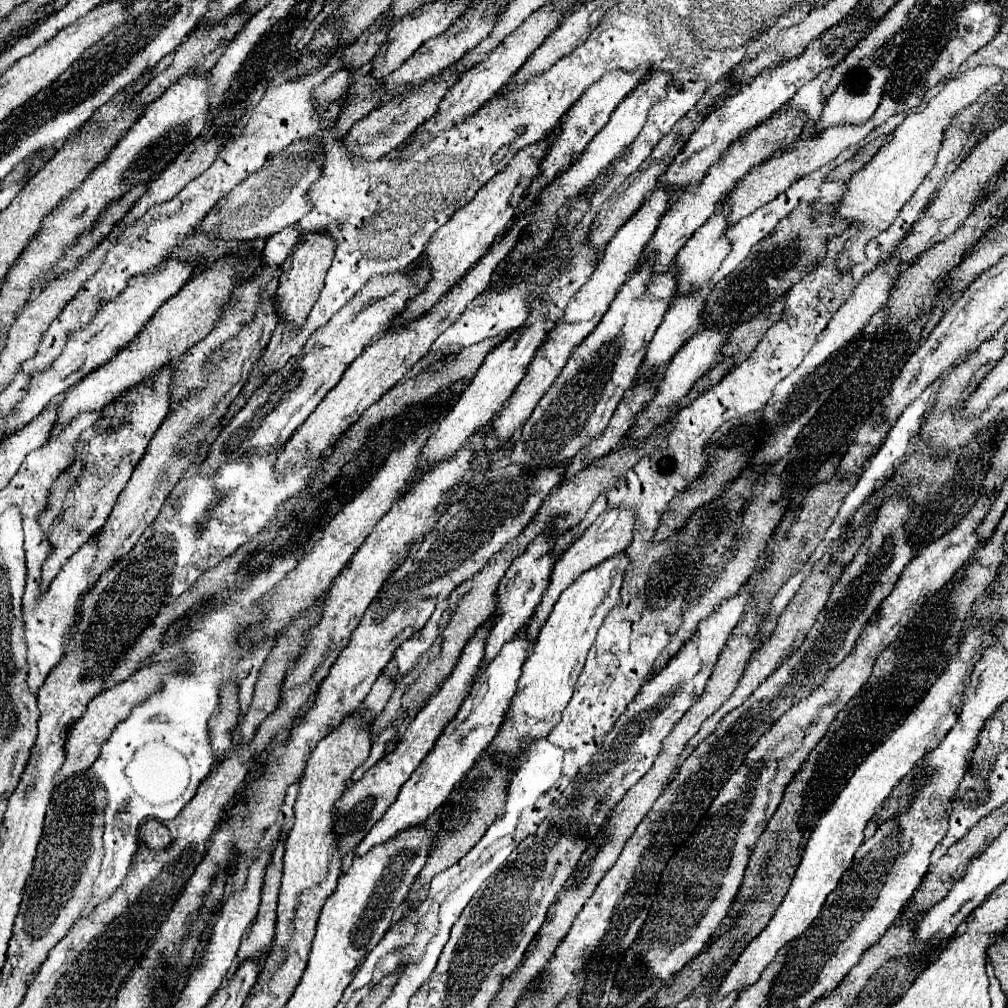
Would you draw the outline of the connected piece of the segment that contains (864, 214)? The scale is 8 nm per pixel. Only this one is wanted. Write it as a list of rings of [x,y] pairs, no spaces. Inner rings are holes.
[[[974,66],[962,72],[960,76],[946,80],[944,88],[934,98],[928,100],[928,106],[922,112],[908,114],[906,120],[894,130],[894,138],[886,146],[882,146],[860,172],[852,176],[846,194],[842,198],[842,204],[838,208],[838,214],[846,218],[854,218],[854,226],[858,226],[860,222],[864,226],[856,238],[846,242],[846,252],[842,254],[840,264],[848,266],[866,260],[864,248],[868,240],[880,234],[882,230],[886,230],[896,220],[902,206],[922,184],[924,176],[934,168],[946,128],[962,114],[962,110],[974,104],[990,86],[998,84],[1002,80],[1002,74],[1004,70],[1000,66]]]

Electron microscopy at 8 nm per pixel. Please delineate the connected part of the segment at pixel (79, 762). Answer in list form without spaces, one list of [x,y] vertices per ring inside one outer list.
[[[152,664],[148,668],[142,668],[142,670],[134,672],[128,680],[124,680],[124,682],[100,692],[96,698],[92,698],[88,702],[86,714],[72,724],[72,728],[66,736],[66,760],[64,760],[58,776],[54,778],[54,784],[58,786],[62,780],[70,778],[72,774],[86,772],[92,766],[94,758],[98,758],[100,744],[110,738],[116,724],[120,720],[126,720],[126,716],[130,716],[130,710],[134,708],[134,704],[140,704],[142,700],[146,700],[150,694],[154,694],[160,688],[162,674],[168,674],[168,672],[174,672],[174,670],[176,670],[174,664]]]

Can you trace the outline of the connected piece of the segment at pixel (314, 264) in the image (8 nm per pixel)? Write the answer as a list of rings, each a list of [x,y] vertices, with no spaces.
[[[308,232],[306,236],[300,236],[298,244],[292,248],[290,256],[282,264],[280,286],[276,292],[280,318],[290,320],[290,324],[294,326],[300,326],[306,320],[308,312],[312,310],[314,302],[320,296],[320,290],[324,286],[324,276],[326,276],[326,270],[330,268],[334,250],[336,250],[336,238],[330,236],[328,232]]]

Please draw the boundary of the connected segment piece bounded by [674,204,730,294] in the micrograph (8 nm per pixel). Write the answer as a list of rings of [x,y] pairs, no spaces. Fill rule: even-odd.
[[[722,204],[718,210],[692,234],[692,238],[684,244],[684,248],[676,256],[676,268],[678,268],[678,292],[688,294],[700,286],[706,286],[722,260],[730,254],[730,240],[726,240],[726,230],[728,230],[728,214],[730,206]]]

